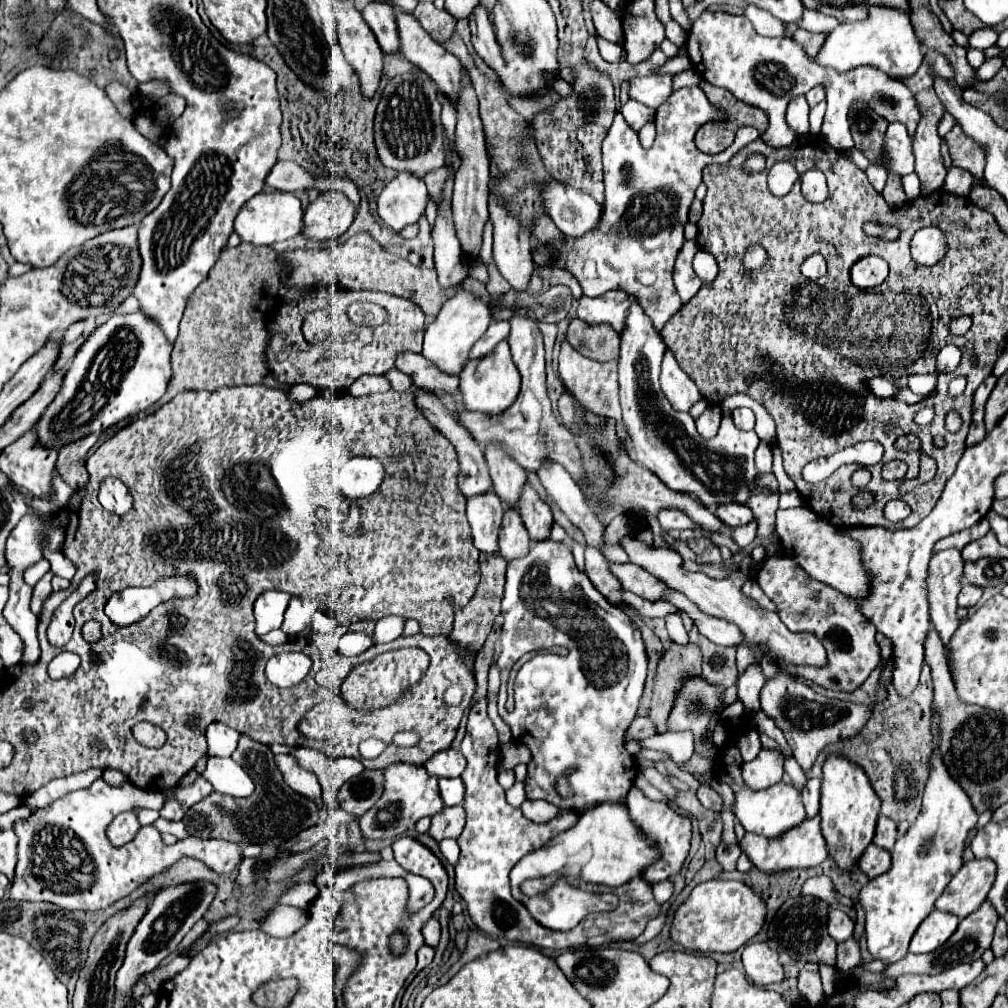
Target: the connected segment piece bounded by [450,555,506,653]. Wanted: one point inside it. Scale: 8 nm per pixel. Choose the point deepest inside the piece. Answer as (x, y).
(473, 623)

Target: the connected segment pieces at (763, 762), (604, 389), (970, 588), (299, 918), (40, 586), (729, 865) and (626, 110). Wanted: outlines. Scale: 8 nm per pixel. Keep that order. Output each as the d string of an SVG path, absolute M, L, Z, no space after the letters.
M762 747L754 761L742 765L742 777L746 781L746 787L756 791L778 783L784 775L782 763L784 763L784 755L780 751Z
M562 343L560 349L560 377L566 385L566 389L572 391L572 395L578 399L578 403L596 415L606 415L616 419L616 431L618 437L628 443L628 433L624 429L622 417L620 417L620 403L618 403L618 373L616 373L618 361L608 361L608 363L598 363L594 359L588 359L580 355L570 343Z
M964 583L962 591L958 595L958 607L974 607L980 597L982 597L982 589L980 587Z
M277 905L268 909L258 921L260 931L272 937L288 937L296 933L308 920L308 911L287 905Z
M48 571L34 587L32 587L32 603L30 603L30 609L34 615L40 617L40 611L42 611L42 605L44 601L48 599L48 595L52 593L52 585L50 585L50 579L52 579L52 571Z
M720 845L720 847L718 847L716 859L718 859L718 863L722 865L722 871L724 871L724 873L736 871L736 861L738 861L740 853L742 853L742 851L740 851L738 845L734 845L734 847L724 847L724 845Z
M628 99L628 101L622 105L620 111L622 111L626 123L628 123L632 129L636 129L636 131L640 131L642 125L654 115L654 111L652 111L650 107L646 107L646 105L642 105L642 103L634 101L634 99Z

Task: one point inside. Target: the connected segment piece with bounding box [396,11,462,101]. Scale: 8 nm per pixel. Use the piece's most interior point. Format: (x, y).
(416, 45)

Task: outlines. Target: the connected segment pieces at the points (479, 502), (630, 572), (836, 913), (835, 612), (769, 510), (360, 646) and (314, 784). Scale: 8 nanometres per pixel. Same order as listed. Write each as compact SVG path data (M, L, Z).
M494 491L467 499L466 515L478 551L498 553L498 527L502 527L502 503Z
M606 559L610 571L618 577L618 581L622 583L624 589L648 599L648 601L656 601L662 599L662 591L666 589L666 583L654 579L654 575L650 575L648 571L642 571L642 567L634 565L634 563L610 563L610 559Z
M830 909L830 915L828 915L828 933L830 933L832 939L842 943L842 941L852 937L852 933L854 933L854 921L844 911Z
M790 557L760 563L756 581L762 587L762 591L776 603L778 617L782 619L782 623L790 631L808 631L818 635L818 639L822 641L828 653L828 665L822 669L780 665L782 669L798 677L806 677L826 689L852 693L866 681L870 671L874 671L874 667L882 663L880 647L874 637L876 627L864 619L856 603L850 597L844 597L840 591L810 579L806 571L802 571L802 567L798 567Z
M773 492L770 494L760 493L758 495L752 495L748 499L746 505L750 505L750 509L754 511L754 517L758 521L758 535L756 539L744 549L746 553L752 551L754 545L768 545L768 539L770 539L770 533L772 533L772 527L774 527L774 513L779 508L779 492Z
M348 631L338 643L338 653L344 655L344 657L354 657L354 655L364 653L370 645L372 645L372 639L366 633L362 633L362 631Z
M276 755L276 763L278 763L278 769L282 771L288 787L292 787L294 791L298 791L300 795L310 797L310 799L320 797L318 777L312 771L298 767L298 759L294 759L292 755Z

